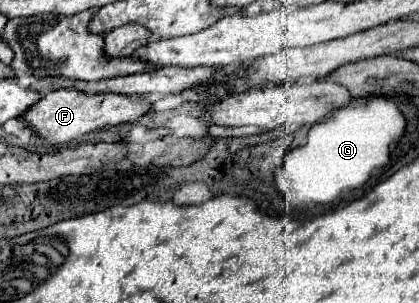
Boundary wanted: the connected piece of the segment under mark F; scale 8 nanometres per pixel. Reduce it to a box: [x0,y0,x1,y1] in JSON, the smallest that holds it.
[22,87,150,143]

